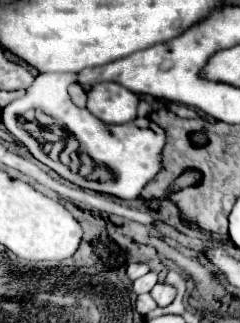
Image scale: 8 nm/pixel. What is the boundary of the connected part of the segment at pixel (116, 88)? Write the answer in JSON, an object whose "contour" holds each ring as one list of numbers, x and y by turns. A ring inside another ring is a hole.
{"contour":[[93,84,87,92,87,110,107,124,127,124,137,118,137,98,121,84]]}

